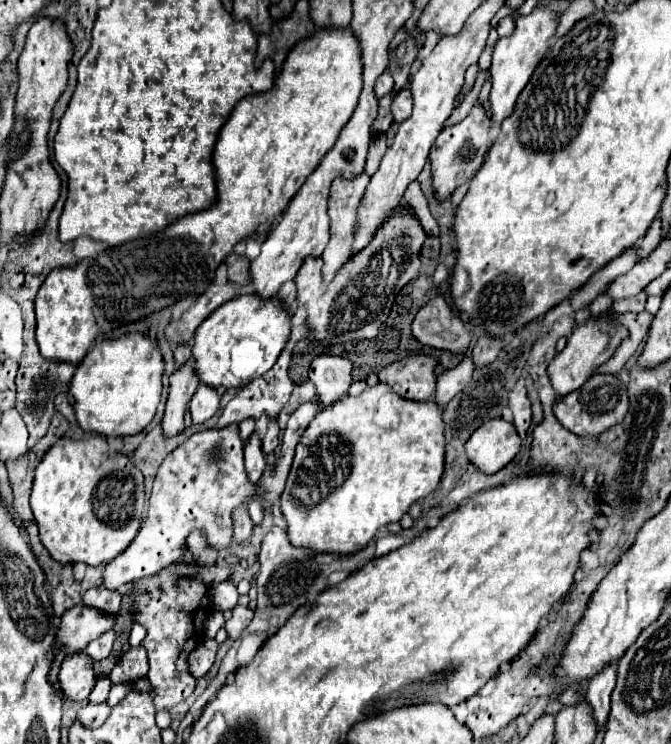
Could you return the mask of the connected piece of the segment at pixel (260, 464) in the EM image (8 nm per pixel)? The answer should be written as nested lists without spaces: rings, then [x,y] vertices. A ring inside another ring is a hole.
[[[253,433],[245,445],[245,469],[249,469],[249,477],[261,479],[265,467],[267,463],[265,463],[265,455],[261,449],[261,439],[257,437],[257,433]]]

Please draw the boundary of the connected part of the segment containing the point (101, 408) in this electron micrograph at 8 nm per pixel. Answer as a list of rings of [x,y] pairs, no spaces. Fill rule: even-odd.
[[[133,331],[117,339],[97,341],[69,383],[69,403],[83,431],[101,435],[135,435],[143,431],[159,405],[165,361],[159,343],[147,333]]]

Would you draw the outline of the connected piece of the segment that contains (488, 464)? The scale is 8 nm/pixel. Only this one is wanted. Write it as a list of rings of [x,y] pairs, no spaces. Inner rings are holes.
[[[497,417],[485,421],[467,441],[469,461],[483,473],[493,475],[513,461],[521,447],[515,425]]]

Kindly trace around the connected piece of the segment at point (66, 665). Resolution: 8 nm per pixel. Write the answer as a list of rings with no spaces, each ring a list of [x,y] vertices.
[[[83,651],[65,657],[59,671],[59,683],[67,699],[75,699],[75,701],[87,699],[91,689],[95,687],[93,659]]]

